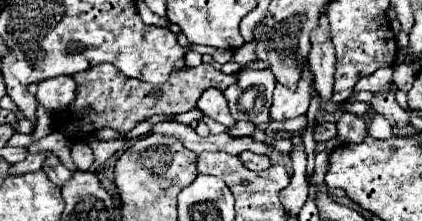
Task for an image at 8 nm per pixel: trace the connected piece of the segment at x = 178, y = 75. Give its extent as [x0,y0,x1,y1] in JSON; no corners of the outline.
[57,64,235,142]

